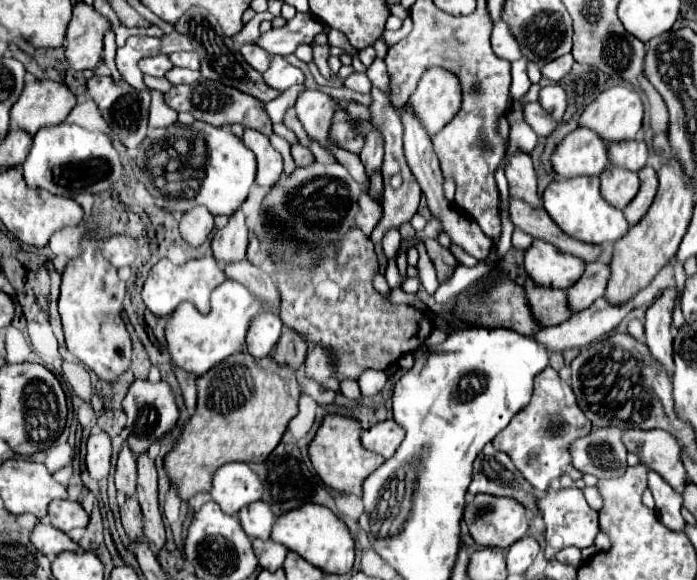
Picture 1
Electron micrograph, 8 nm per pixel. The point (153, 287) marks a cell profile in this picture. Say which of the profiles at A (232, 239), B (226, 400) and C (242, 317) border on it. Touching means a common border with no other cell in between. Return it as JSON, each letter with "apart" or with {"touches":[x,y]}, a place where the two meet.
{"A":{"touches":[216,260]},"B":"apart","C":{"touches":[195,306]}}

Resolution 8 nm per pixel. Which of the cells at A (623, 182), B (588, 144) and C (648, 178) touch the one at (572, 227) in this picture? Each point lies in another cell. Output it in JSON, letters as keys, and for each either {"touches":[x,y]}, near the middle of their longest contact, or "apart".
{"A":{"touches":[604,198]},"B":{"touches":[576,176]},"C":{"touches":[625,218]}}

